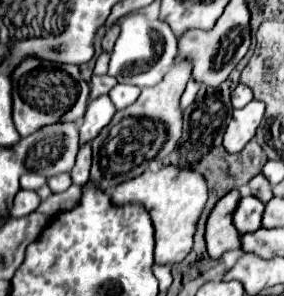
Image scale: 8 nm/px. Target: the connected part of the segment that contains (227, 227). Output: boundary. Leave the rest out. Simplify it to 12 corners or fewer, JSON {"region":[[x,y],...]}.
{"region":[[229,191],[207,219],[207,251],[219,259],[241,249],[231,215],[239,191]]}

